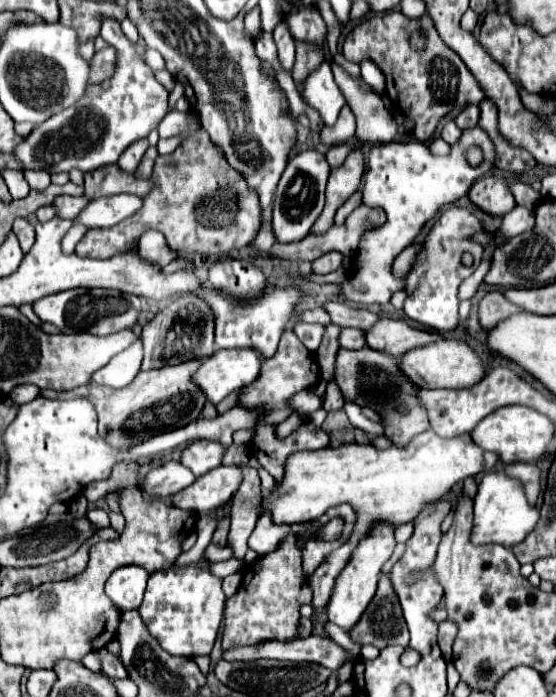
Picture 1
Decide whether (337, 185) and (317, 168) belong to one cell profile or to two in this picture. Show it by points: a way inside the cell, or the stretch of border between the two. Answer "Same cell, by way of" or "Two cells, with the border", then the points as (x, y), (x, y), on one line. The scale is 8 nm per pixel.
Two cells, with the border (311, 233), (312, 226), (320, 217), (323, 207), (325, 206), (325, 189), (327, 186), (327, 181), (330, 175), (331, 168)

